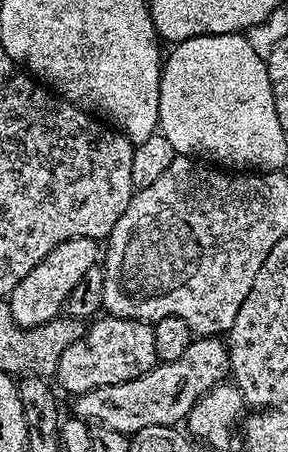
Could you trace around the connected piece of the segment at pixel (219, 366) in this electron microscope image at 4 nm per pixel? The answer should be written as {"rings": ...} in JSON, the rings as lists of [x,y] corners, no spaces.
{"rings":[[[203,336],[191,339],[188,350],[180,354],[180,358],[168,360],[155,364],[148,374],[140,378],[132,378],[132,382],[120,382],[112,386],[100,386],[96,390],[77,393],[73,397],[74,412],[77,419],[87,422],[93,421],[95,425],[110,427],[113,431],[120,431],[125,434],[133,434],[144,430],[144,426],[171,426],[177,425],[177,420],[182,420],[191,415],[198,401],[207,396],[212,389],[217,388],[231,375],[230,370],[230,349],[225,339],[217,336]]]}

